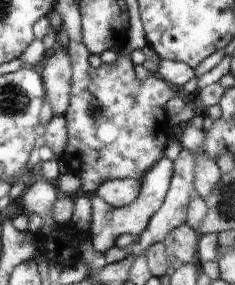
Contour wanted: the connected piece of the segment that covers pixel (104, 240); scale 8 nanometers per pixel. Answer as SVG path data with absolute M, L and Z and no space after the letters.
M165 157L155 164L143 175L140 183L139 196L129 206L111 208L105 204L96 193L90 196L93 214L89 227L89 239L92 241L92 248L95 254L100 255L109 250L120 234L140 235L149 224L151 217L161 208L165 195L169 190L170 180L174 171L174 161Z

